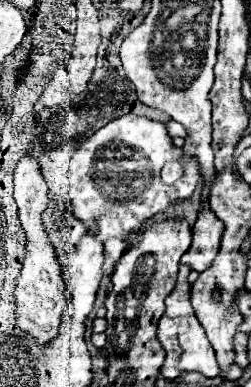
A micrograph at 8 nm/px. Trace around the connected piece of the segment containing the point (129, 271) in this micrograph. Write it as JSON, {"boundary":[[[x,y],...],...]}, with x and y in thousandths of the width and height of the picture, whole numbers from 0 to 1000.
{"boundary":[[[705,568],[705,574],[641,574],[641,579],[610,579],[578,594],[570,620],[546,625],[522,646],[506,646],[482,672],[458,687],[458,703],[442,713],[442,734],[450,749],[426,760],[418,775],[418,796],[426,796],[426,873],[474,873],[474,868],[514,868],[514,879],[530,873],[586,873],[586,884],[602,884],[602,899],[618,910],[625,925],[625,946],[633,951],[649,941],[649,920],[657,910],[641,904],[633,889],[618,889],[618,853],[625,853],[625,827],[641,822],[641,806],[657,801],[657,765],[673,765],[673,755],[697,744],[697,724],[705,724],[705,693],[713,693],[713,672],[721,661],[745,651],[753,630],[761,630],[761,589],[737,568]]]}

